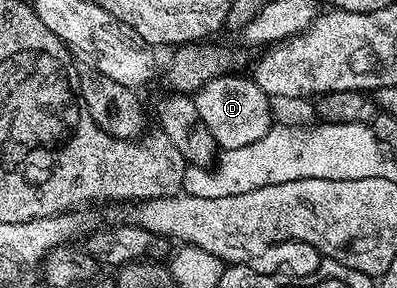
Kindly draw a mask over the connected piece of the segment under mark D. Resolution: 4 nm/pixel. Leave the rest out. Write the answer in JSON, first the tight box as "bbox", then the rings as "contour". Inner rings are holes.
{"bbox":[193,72,273,152],"contour":[[[235,72],[223,74],[220,78],[209,80],[193,94],[197,112],[205,122],[205,128],[213,132],[216,147],[223,149],[224,146],[231,152],[245,148],[245,144],[253,144],[253,140],[261,140],[261,136],[265,136],[273,124],[272,99],[261,92],[261,88],[257,88],[254,77],[238,78],[239,76]]]}

